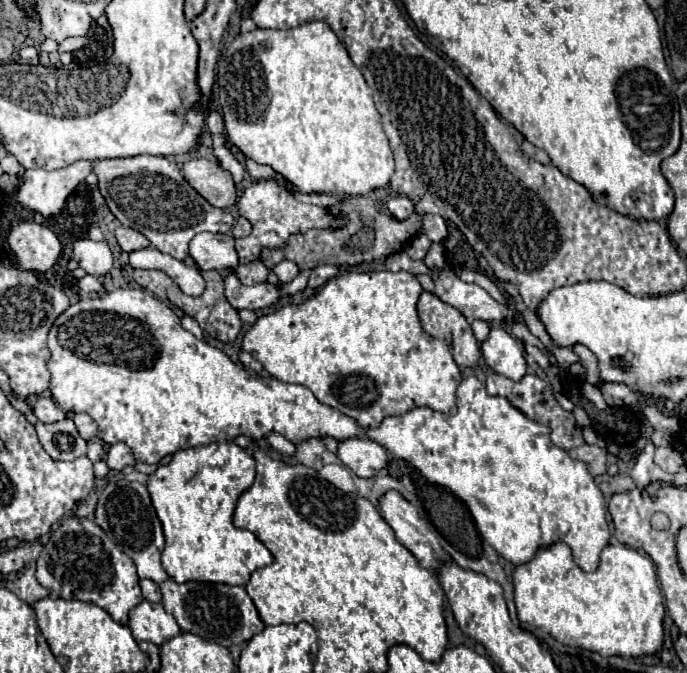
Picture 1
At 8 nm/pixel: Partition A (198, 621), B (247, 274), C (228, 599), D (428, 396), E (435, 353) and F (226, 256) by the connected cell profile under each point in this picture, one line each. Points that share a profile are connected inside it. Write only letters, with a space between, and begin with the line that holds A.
A C
B
D E
F

